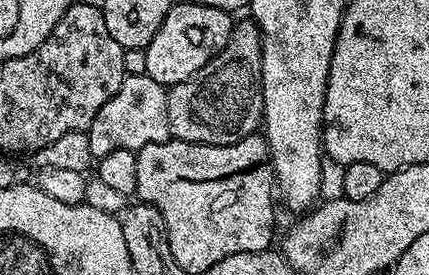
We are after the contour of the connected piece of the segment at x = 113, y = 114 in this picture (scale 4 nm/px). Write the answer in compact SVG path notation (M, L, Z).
M127 74L120 84L120 92L96 112L96 120L92 120L89 128L90 143L95 159L108 156L108 152L117 150L137 151L144 144L171 141L168 112L166 111L167 87L144 74Z

